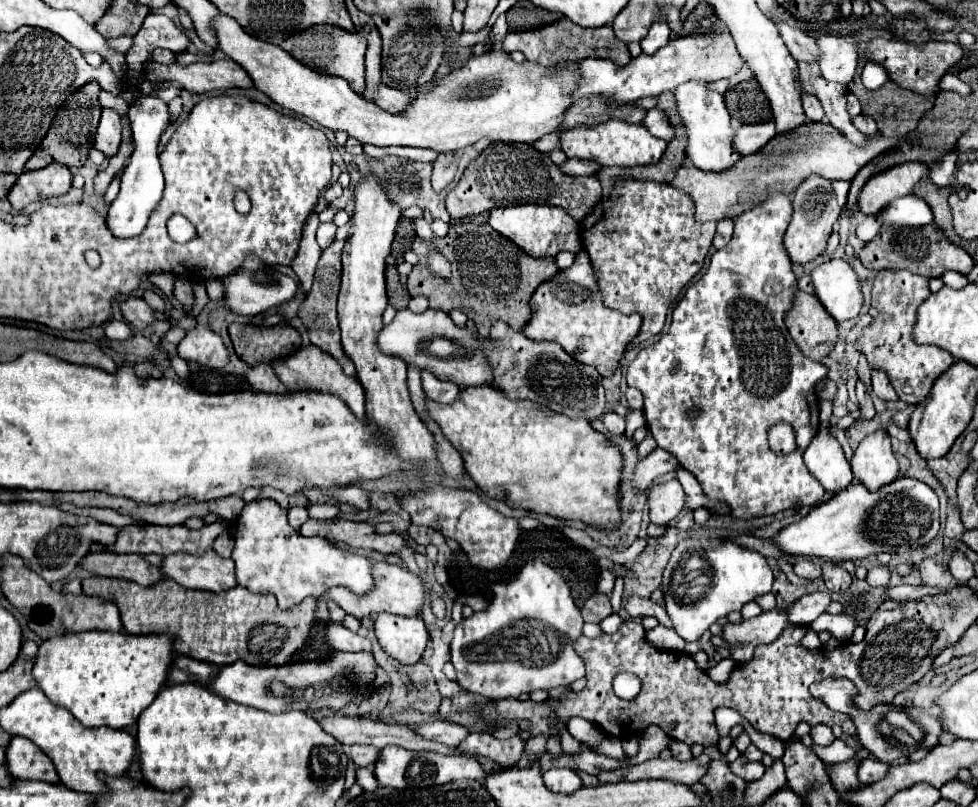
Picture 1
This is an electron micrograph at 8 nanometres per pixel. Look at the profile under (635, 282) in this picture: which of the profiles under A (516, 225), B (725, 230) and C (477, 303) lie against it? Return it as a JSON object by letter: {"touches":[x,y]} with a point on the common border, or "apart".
{"A":{"touches":[580,236]},"B":{"touches":[714,233]},"C":"apart"}

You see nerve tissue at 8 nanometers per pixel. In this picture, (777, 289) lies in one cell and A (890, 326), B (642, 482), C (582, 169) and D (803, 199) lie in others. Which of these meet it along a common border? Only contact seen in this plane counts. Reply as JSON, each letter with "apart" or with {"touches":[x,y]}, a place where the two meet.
{"A":"apart","B":{"touches":[670,454]},"C":"apart","D":{"touches":[786,229]}}

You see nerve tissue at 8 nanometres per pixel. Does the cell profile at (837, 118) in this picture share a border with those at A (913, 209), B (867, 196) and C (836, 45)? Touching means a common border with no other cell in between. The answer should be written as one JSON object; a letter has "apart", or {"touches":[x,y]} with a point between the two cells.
{"A":"apart","B":"apart","C":{"touches":[832,80]}}

